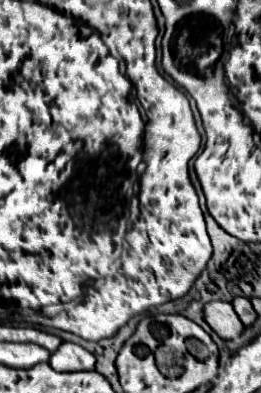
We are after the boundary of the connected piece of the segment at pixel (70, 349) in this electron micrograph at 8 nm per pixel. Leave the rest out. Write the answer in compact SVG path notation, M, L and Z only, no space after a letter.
M62 342L60 348L50 356L50 366L58 372L76 372L76 370L94 370L94 356L78 344Z

